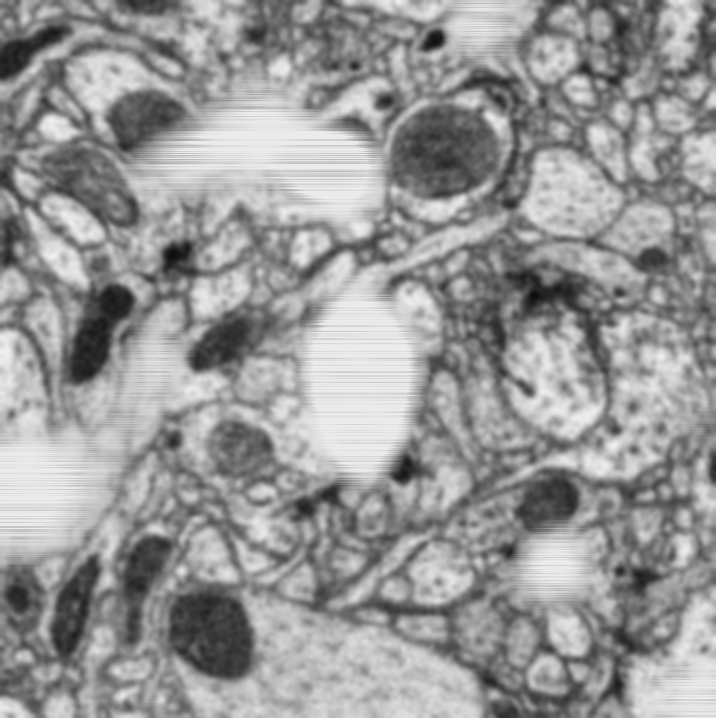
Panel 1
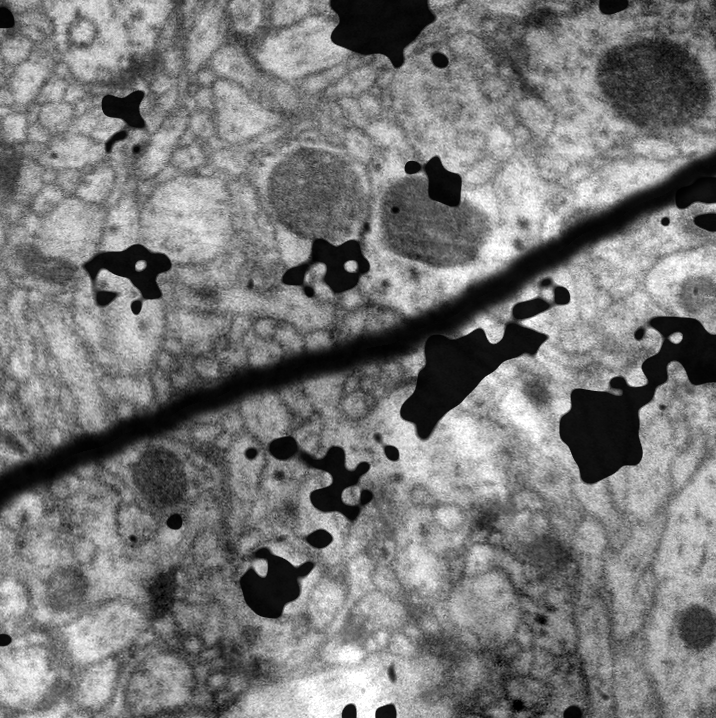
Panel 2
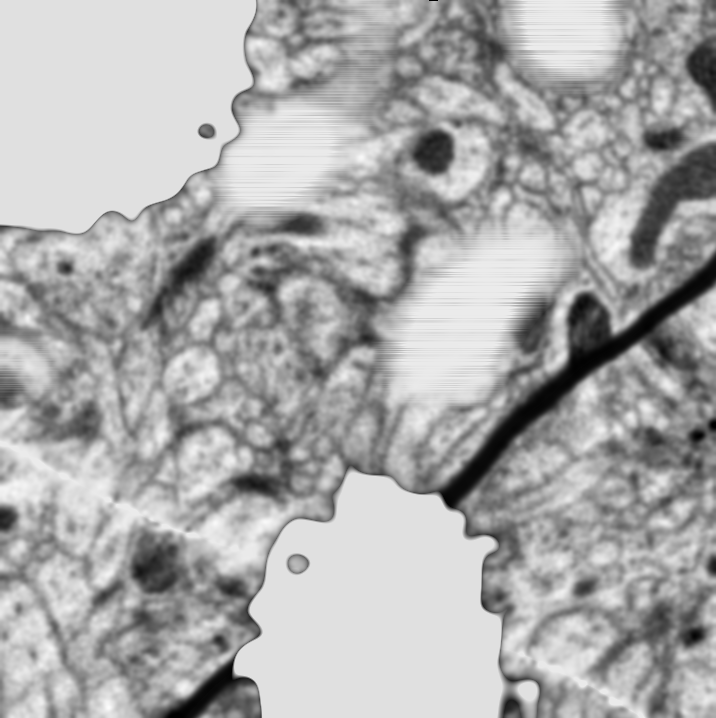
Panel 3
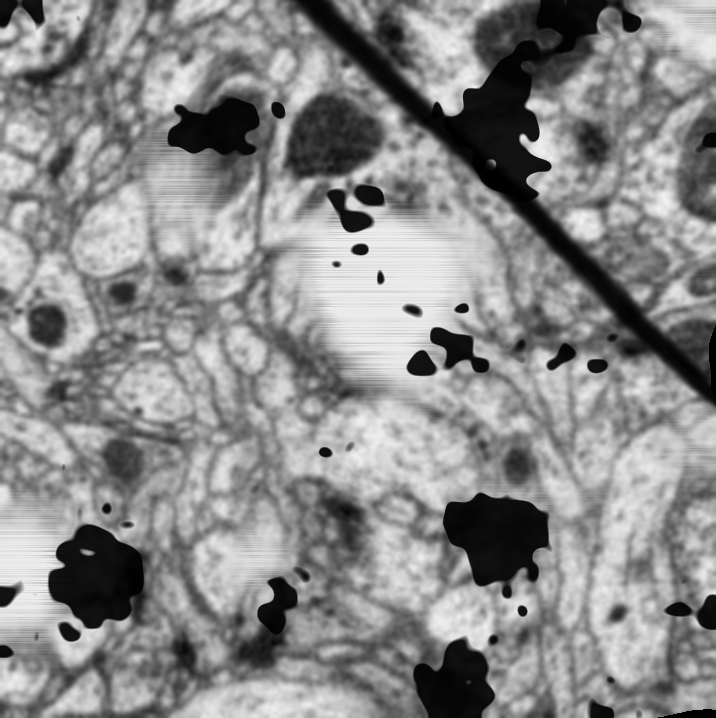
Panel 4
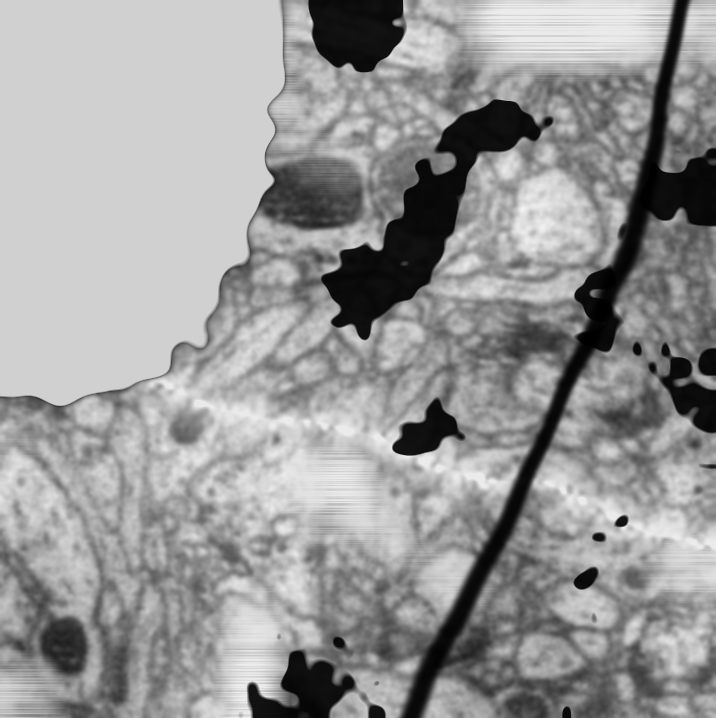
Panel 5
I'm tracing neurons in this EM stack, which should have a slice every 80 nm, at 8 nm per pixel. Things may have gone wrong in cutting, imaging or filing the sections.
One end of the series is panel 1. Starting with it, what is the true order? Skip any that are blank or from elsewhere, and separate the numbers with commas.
1, 5, 2, 4, 3

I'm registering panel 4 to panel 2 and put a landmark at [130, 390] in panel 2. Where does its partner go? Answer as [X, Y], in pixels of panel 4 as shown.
[60, 357]

